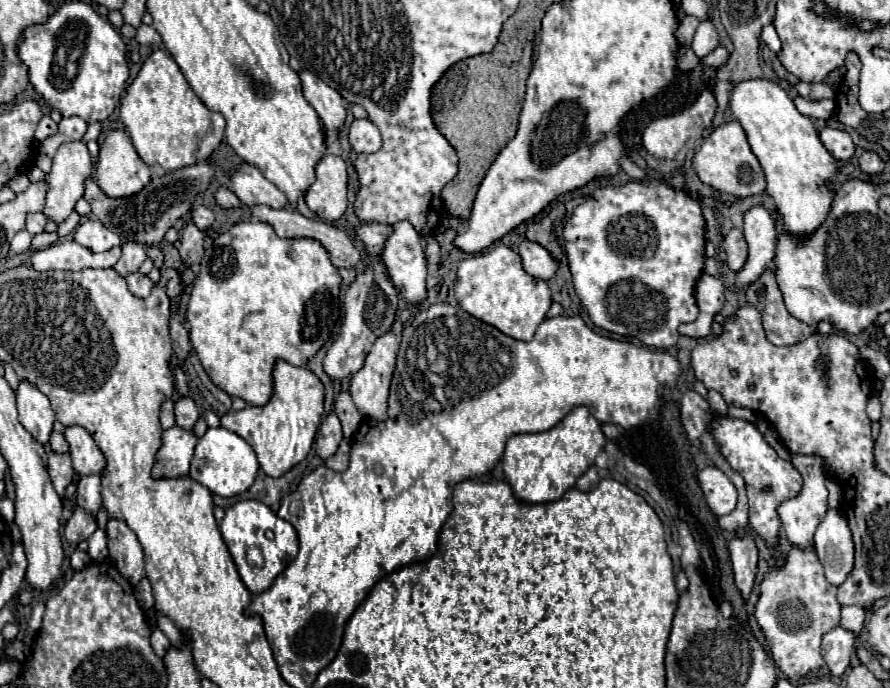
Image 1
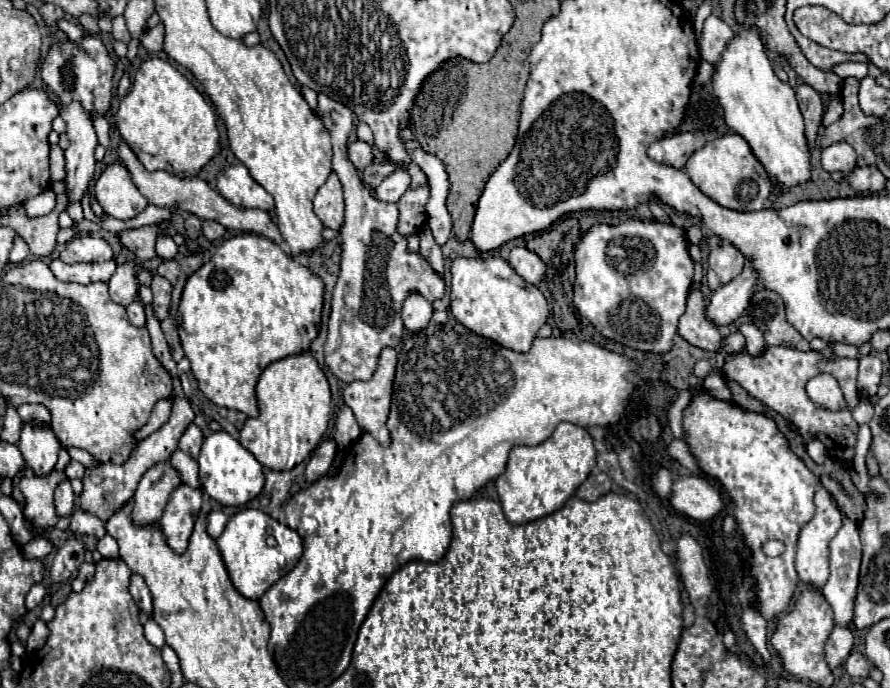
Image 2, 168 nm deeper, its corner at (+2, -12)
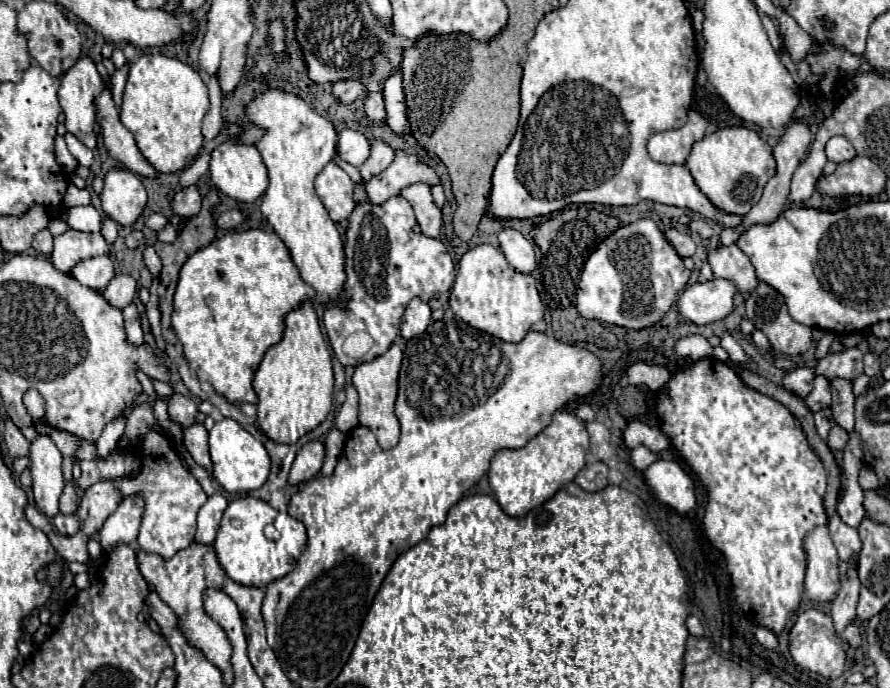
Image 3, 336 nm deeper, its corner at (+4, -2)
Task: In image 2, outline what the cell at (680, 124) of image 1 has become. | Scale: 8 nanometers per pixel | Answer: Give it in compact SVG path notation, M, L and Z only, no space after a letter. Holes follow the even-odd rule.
M700 131L698 133L678 133L674 137L660 139L660 141L652 143L648 147L648 157L658 163L682 169L686 165L688 157L694 151L702 149L704 145L706 145L706 139Z

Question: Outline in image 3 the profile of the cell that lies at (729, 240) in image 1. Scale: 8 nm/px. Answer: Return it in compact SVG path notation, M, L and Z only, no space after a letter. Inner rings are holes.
M736 245L714 247L708 253L708 263L714 271L714 277L734 281L740 293L752 291L758 285L758 279L756 279L750 259Z

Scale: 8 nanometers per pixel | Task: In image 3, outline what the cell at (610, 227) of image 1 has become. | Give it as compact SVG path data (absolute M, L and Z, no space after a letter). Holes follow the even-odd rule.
M638 219L620 225L592 251L580 273L576 307L586 319L640 331L664 319L688 279L690 271L658 225L652 219Z

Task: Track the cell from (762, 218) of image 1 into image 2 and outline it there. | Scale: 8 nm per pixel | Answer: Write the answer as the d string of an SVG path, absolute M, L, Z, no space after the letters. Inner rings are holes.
M746 261L744 271L734 281L722 285L712 293L706 305L706 317L718 327L734 323L746 311L752 297L752 287L756 283L756 271Z

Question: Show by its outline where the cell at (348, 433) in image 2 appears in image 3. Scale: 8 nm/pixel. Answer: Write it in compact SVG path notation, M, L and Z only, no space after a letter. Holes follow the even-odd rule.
M352 385L346 387L346 401L340 407L340 413L336 415L336 429L342 433L350 433L354 427L358 427L358 393Z

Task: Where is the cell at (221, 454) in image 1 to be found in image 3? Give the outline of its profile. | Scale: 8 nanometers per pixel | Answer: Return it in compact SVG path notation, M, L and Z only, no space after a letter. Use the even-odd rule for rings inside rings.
M234 419L218 421L210 431L210 459L212 459L212 477L230 493L248 493L260 489L270 473L270 457L264 445L244 431Z

